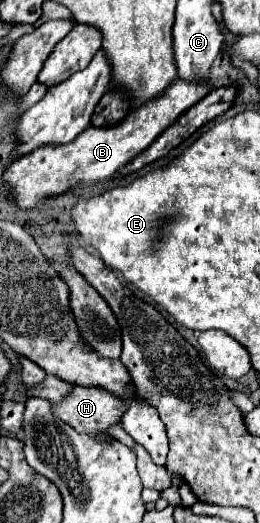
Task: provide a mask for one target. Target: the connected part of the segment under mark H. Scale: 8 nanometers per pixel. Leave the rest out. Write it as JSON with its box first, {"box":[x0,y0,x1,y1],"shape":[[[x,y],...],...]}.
{"box":[53,385,125,433],"shape":[[[69,385],[69,393],[53,403],[53,415],[69,423],[79,433],[107,433],[107,427],[117,423],[125,413],[125,405],[119,397],[113,397],[101,387]]]}

